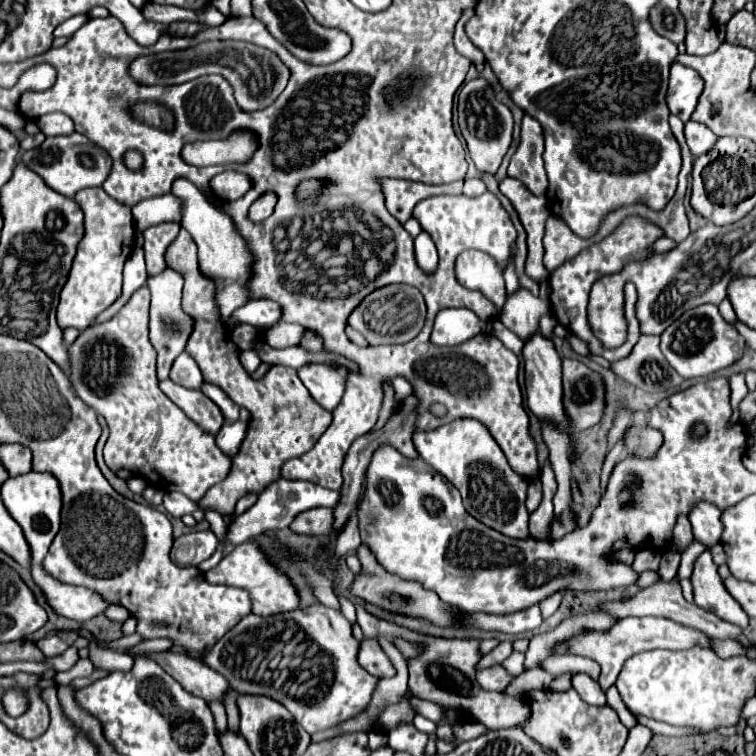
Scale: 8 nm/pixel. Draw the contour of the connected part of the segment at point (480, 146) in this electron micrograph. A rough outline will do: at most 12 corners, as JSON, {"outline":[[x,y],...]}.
{"outline":[[481,77],[459,89],[459,127],[481,173],[511,145],[511,111]]}

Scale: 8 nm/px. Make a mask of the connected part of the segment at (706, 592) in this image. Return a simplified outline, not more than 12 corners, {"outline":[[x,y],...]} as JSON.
{"outline":[[709,551],[693,563],[697,607],[741,628],[749,617],[725,589]]}

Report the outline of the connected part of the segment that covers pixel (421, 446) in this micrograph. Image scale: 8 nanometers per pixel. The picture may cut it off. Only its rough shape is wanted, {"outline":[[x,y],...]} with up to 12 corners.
{"outline":[[477,419],[413,443],[483,525],[527,539],[525,493]]}

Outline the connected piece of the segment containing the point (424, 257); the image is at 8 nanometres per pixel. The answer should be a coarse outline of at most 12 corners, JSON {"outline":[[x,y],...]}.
{"outline":[[425,231],[415,237],[415,255],[423,271],[437,267],[437,249]]}

